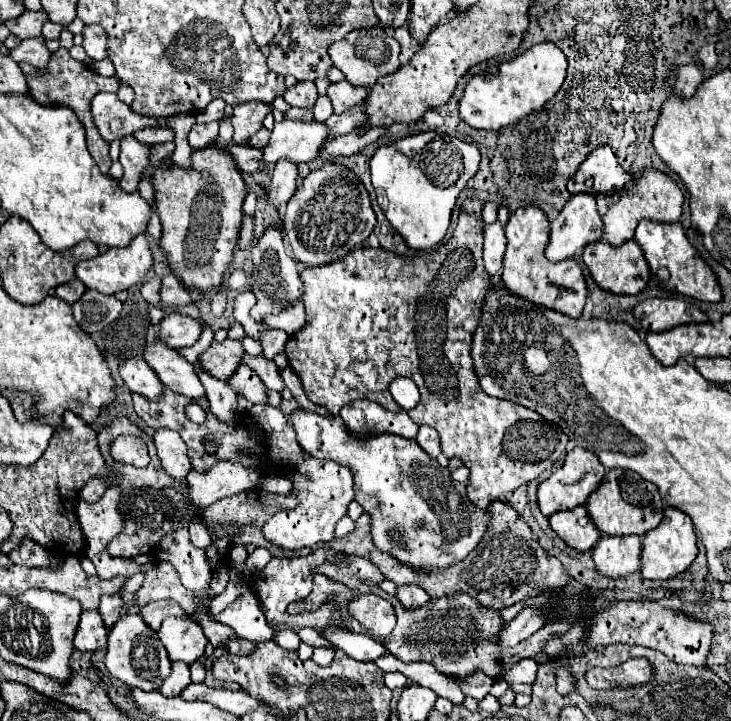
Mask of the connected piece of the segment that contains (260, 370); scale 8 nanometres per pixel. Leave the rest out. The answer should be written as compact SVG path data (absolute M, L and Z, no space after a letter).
M245 355L243 357L243 363L247 363L251 369L255 369L255 373L261 377L261 381L273 389L273 391L281 391L285 389L285 383L279 375L279 369L277 365L271 361L271 359L265 359L265 357L251 357L251 355Z

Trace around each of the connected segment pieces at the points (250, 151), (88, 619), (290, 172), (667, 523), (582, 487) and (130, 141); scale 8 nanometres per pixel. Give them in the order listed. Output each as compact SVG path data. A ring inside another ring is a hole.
M231 145L227 147L227 151L235 157L243 173L257 173L265 169L265 163L261 163L261 151L253 149L251 145Z
M83 611L81 623L75 633L75 649L79 651L97 651L107 647L107 627L103 625L103 619L97 611Z
M279 159L273 167L271 189L267 191L269 201L279 209L285 207L289 197L293 197L297 189L297 165L289 163L289 159Z
M667 507L663 511L663 519L657 525L657 529L647 531L643 535L641 575L647 579L669 579L683 573L693 563L695 557L697 557L697 537L691 519L683 511L677 511L675 507Z
M575 447L571 451L571 461L569 461L571 469L565 471L555 471L549 479L545 479L539 485L537 497L539 497L539 509L543 515L553 515L557 511L565 511L565 509L575 509L579 505L585 505L585 501L589 499L589 495L593 491L597 491L597 487L601 485L601 479L605 475L605 467L599 463L597 455L593 451Z
M133 135L121 139L119 161L125 169L123 179L119 181L125 191L137 191L137 183L143 175L143 169L149 165L149 147L139 143Z

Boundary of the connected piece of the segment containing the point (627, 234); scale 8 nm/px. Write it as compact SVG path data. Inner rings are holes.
M643 169L639 177L633 179L629 191L625 195L621 195L621 199L617 203L613 203L609 207L609 211L603 217L603 233L605 239L611 245L621 245L629 239L633 239L635 235L635 227L641 219L651 219L651 221L663 221L663 223L675 223L681 217L683 211L683 191L679 189L679 185L665 173L657 171L657 169Z

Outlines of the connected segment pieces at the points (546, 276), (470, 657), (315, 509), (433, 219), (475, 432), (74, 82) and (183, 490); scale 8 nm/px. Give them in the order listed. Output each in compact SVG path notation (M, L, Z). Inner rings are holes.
M535 205L519 207L517 211L511 213L505 233L507 233L507 241L509 241L505 259L503 259L503 273L501 273L505 287L527 301L535 301L539 305L551 307L551 309L565 313L569 317L575 317L575 319L581 317L585 299L587 299L587 283L583 277L583 269L573 259L551 263L545 257L545 247L549 243L547 215Z
M387 595L387 599L393 603L395 615L397 615L395 629L385 639L381 639L387 651L399 657L403 663L419 661L419 659L427 661L435 665L437 671L451 677L465 677L473 671L483 671L485 675L499 679L519 659L529 657L529 659L535 659L537 663L545 663L547 655L541 653L541 647L545 645L545 641L553 635L563 635L571 627L571 621L547 623L543 629L539 629L533 637L521 641L517 647L503 649L497 643L499 631L503 627L501 615L493 609L481 607L481 603L477 603L477 599L471 599L469 595L429 599L427 605L423 605L417 611L403 609L397 597Z
M315 457L305 459L303 465L295 469L293 487L297 489L299 505L293 511L281 511L279 517L273 515L265 527L263 535L283 547L283 549L301 549L301 547L313 547L315 543L327 543L335 537L335 525L341 517L347 515L347 505L353 501L353 475L347 467L331 461L321 461Z
M425 131L415 133L403 139L397 139L393 145L381 145L375 149L371 157L371 181L377 193L379 207L383 209L389 223L403 235L409 247L413 249L429 249L437 245L451 223L451 211L455 207L455 201L463 187L467 187L467 181L477 173L479 167L479 149L473 143L461 141L459 137L443 135L437 131Z
M465 199L463 205L459 207L461 213L459 213L459 223L451 235L451 239L447 243L443 243L441 247L429 251L429 253L421 253L421 255L411 255L411 257L405 257L405 255L399 255L399 253L393 253L393 251L385 251L385 249L371 249L371 247L359 247L359 249L353 249L349 255L345 255L343 259L339 261L333 261L325 267L305 267L301 271L301 281L303 281L303 287L305 287L305 293L303 293L303 303L307 307L307 323L305 327L301 327L301 331L289 335L287 339L287 345L285 345L285 353L287 353L287 359L289 359L289 365L291 369L299 375L301 383L303 383L303 391L305 395L317 403L317 405L323 405L329 409L329 413L333 415L339 415L341 407L355 401L355 399L369 399L369 401L375 401L379 403L381 407L389 409L389 411L399 411L401 407L395 403L395 399L391 397L389 393L389 383L395 379L395 377L409 377L415 381L415 385L419 387L421 391L421 401L415 409L409 411L409 417L417 423L417 425L431 425L437 429L437 433L441 435L441 449L447 457L461 457L465 467L471 471L469 475L469 483L467 483L467 497L473 505L485 509L491 501L497 501L497 499L503 499L503 495L507 495L509 491L515 491L517 487L521 487L523 483L529 483L533 479L537 479L541 473L545 473L547 469L551 469L563 455L565 455L565 447L567 447L567 435L563 431L559 431L559 427L547 423L545 419L541 419L541 415L537 415L535 411L527 409L527 407L521 407L517 403L511 403L511 401L503 401L503 399L495 399L495 397L489 397L481 387L479 387L479 379L477 375L473 373L473 359L469 355L471 351L471 335L473 335L473 329L477 327L477 317L481 317L481 305L483 305L483 297L485 297L485 291L489 287L489 273L485 271L485 265L483 265L483 255L481 255L481 247L483 247L483 219L481 219L481 209L483 209L483 201L481 199Z
M59 47L55 53L51 53L51 59L49 59L49 65L41 71L41 69L35 69L33 65L29 63L19 63L25 79L27 79L27 85L29 85L29 95L41 103L41 105L67 105L71 107L79 121L85 125L85 131L87 131L87 147L93 155L93 159L97 161L99 169L107 175L109 173L109 167L111 167L111 157L109 157L109 143L99 135L95 123L93 123L93 115L89 111L89 105L91 105L91 99L101 93L101 91L111 91L111 93L117 93L119 87L121 87L121 79L117 75L113 77L101 77L97 75L95 71L87 69L81 61L75 61L69 51L65 47Z
M127 417L115 419L107 427L103 427L101 433L97 435L97 441L99 441L101 453L107 459L107 463L117 473L121 473L121 483L117 483L117 485L123 489L121 513L125 513L125 529L123 529L121 535L111 539L111 543L107 547L109 555L113 555L113 557L135 557L135 555L141 555L141 553L149 553L149 547L157 547L163 535L167 535L169 531L181 527L183 519L187 519L187 509L191 509L189 507L187 487L181 487L175 479L171 479L163 471L161 461L159 461L157 453L155 453L153 439L149 435L145 435L137 425L133 425ZM119 435L137 435L137 437L141 437L145 441L147 449L149 449L151 463L147 467L139 469L139 467L133 467L133 465L125 465L125 463L113 461L113 457L109 453L109 447L111 447L111 441L115 437L119 437Z

